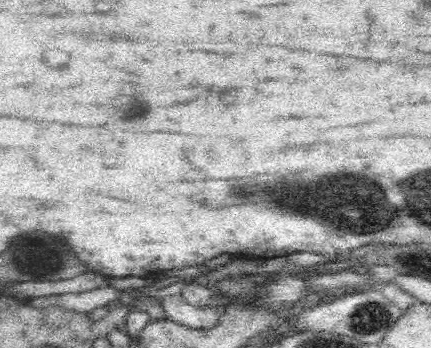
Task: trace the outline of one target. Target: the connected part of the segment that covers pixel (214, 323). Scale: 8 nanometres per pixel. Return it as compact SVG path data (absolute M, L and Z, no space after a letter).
M169 291L161 300L166 319L190 328L208 330L217 327L220 322L219 313L214 307L198 308L185 303L180 293Z

